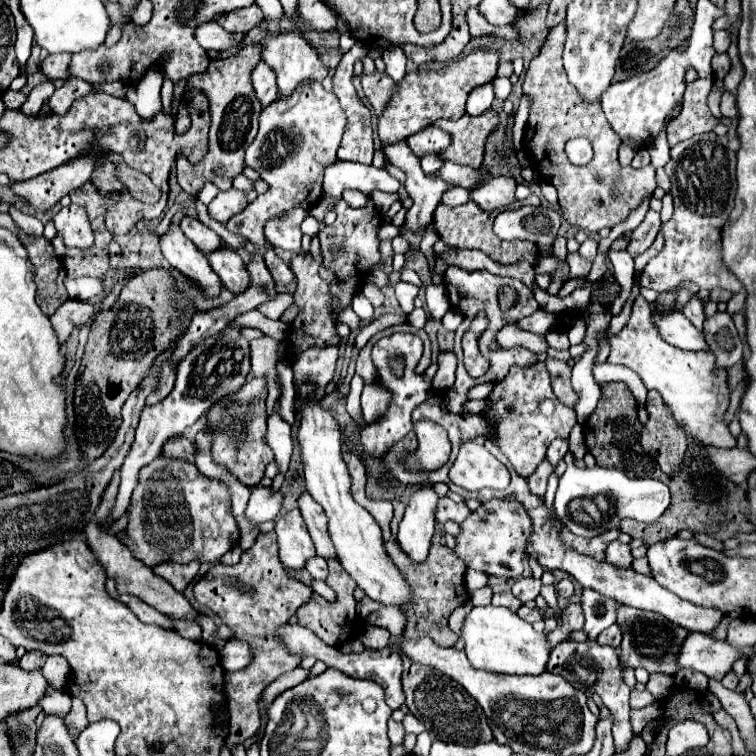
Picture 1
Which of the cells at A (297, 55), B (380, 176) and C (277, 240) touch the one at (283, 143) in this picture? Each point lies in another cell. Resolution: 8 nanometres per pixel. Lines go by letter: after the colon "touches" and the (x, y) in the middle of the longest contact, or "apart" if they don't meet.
A: touches (297, 87)
B: touches (323, 177)
C: touches (278, 216)

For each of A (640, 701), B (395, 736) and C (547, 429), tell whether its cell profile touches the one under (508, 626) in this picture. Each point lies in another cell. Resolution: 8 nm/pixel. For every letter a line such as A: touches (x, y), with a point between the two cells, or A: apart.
A: apart
B: apart
C: apart

